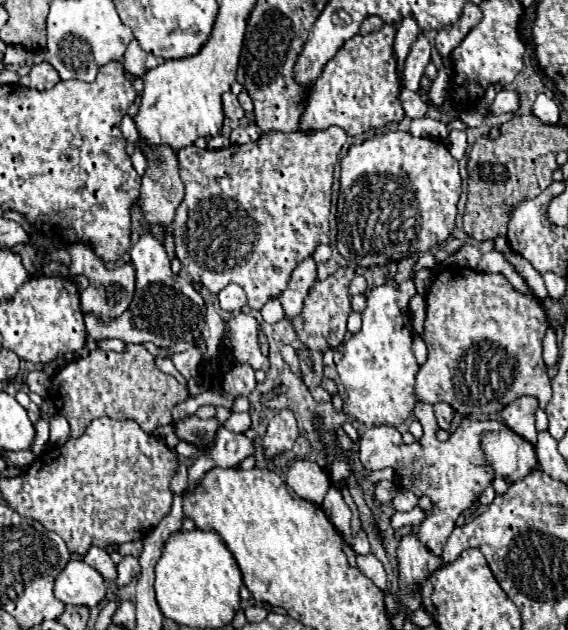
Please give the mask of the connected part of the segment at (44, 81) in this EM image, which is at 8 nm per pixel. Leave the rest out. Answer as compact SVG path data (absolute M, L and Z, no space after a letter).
M46 61L34 65L32 71L26 77L20 77L20 85L22 87L30 87L30 89L38 89L38 91L52 89L58 81L60 81L58 71Z

